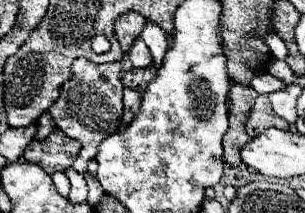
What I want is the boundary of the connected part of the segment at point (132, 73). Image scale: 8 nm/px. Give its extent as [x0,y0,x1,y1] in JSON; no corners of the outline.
[121,66,157,92]

